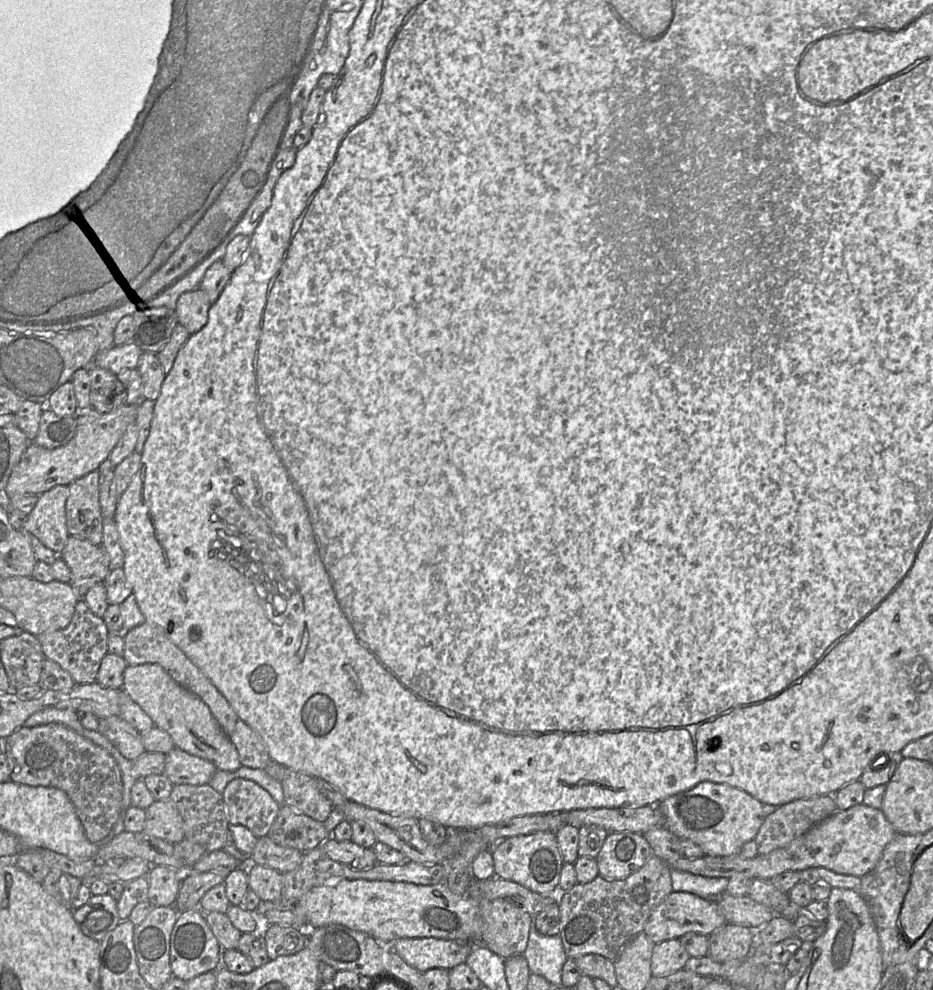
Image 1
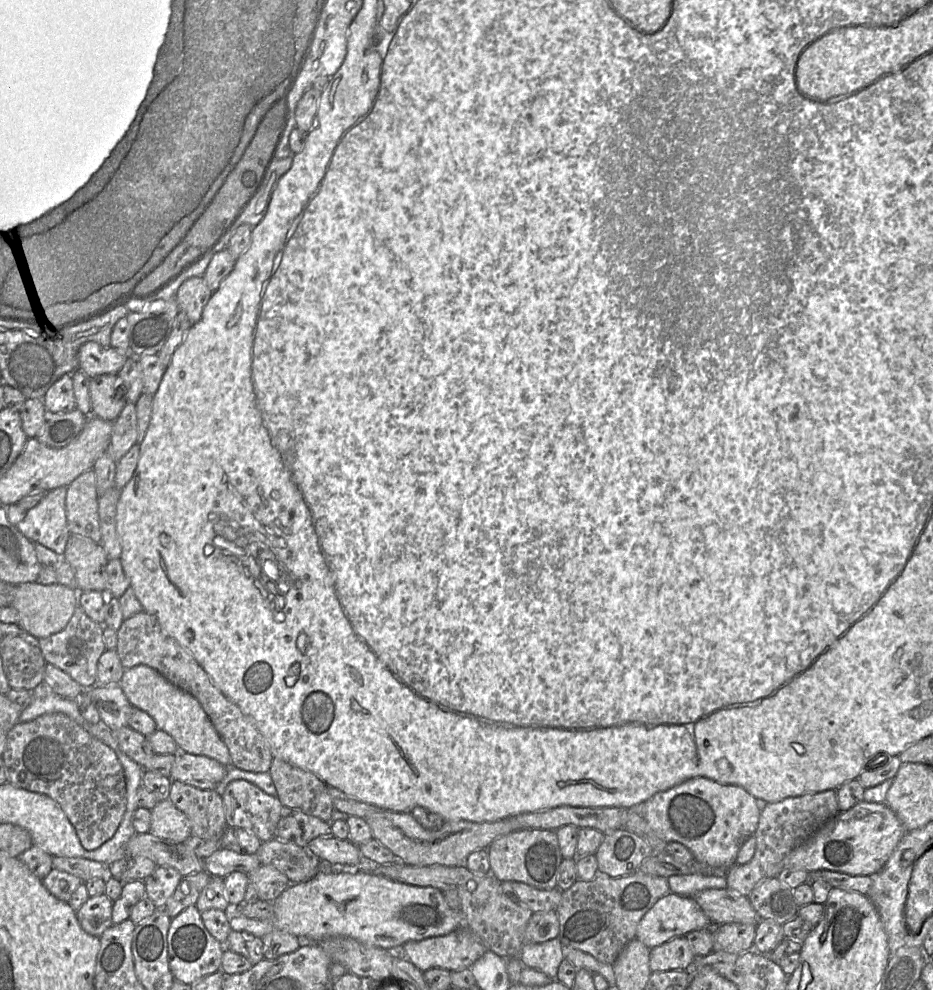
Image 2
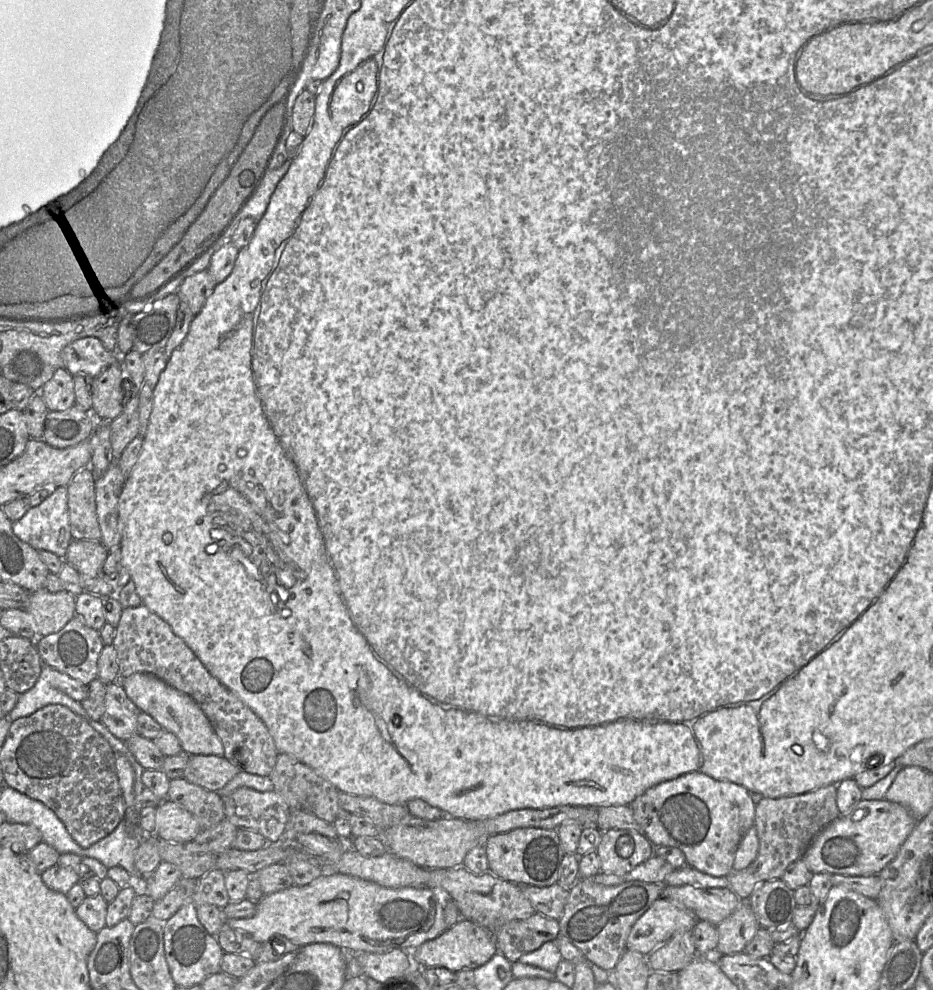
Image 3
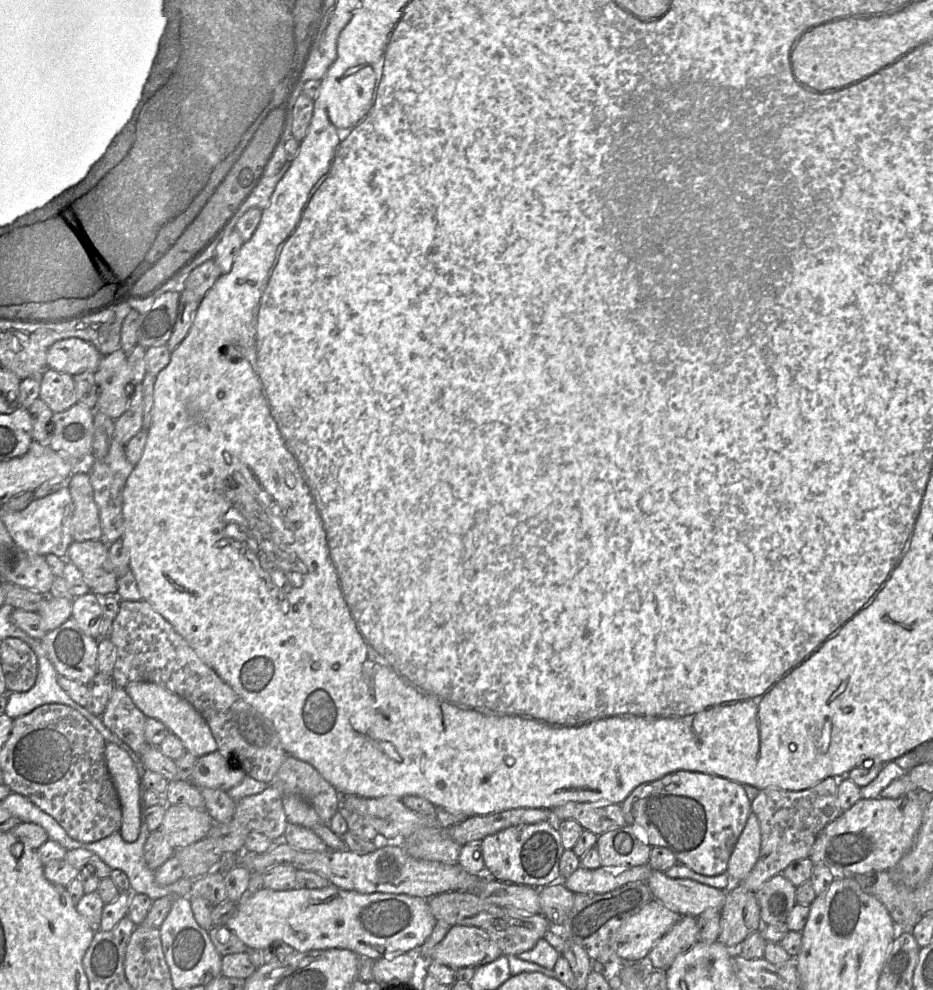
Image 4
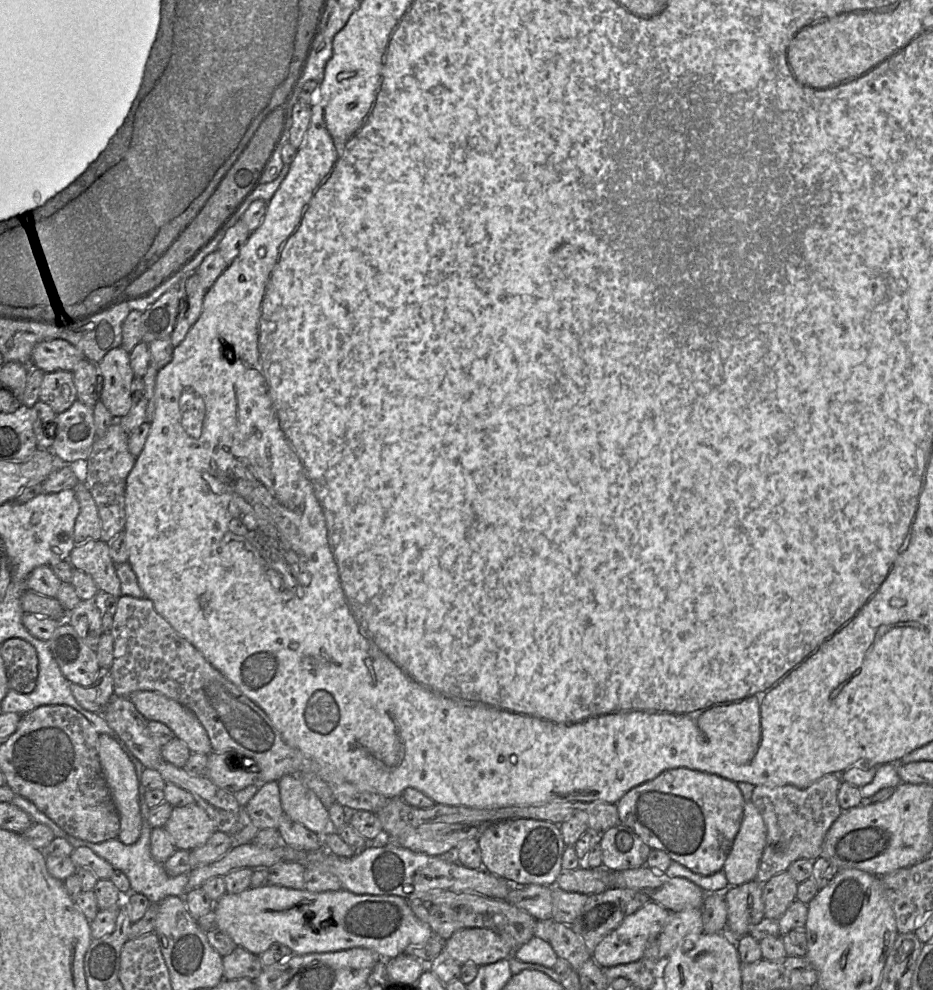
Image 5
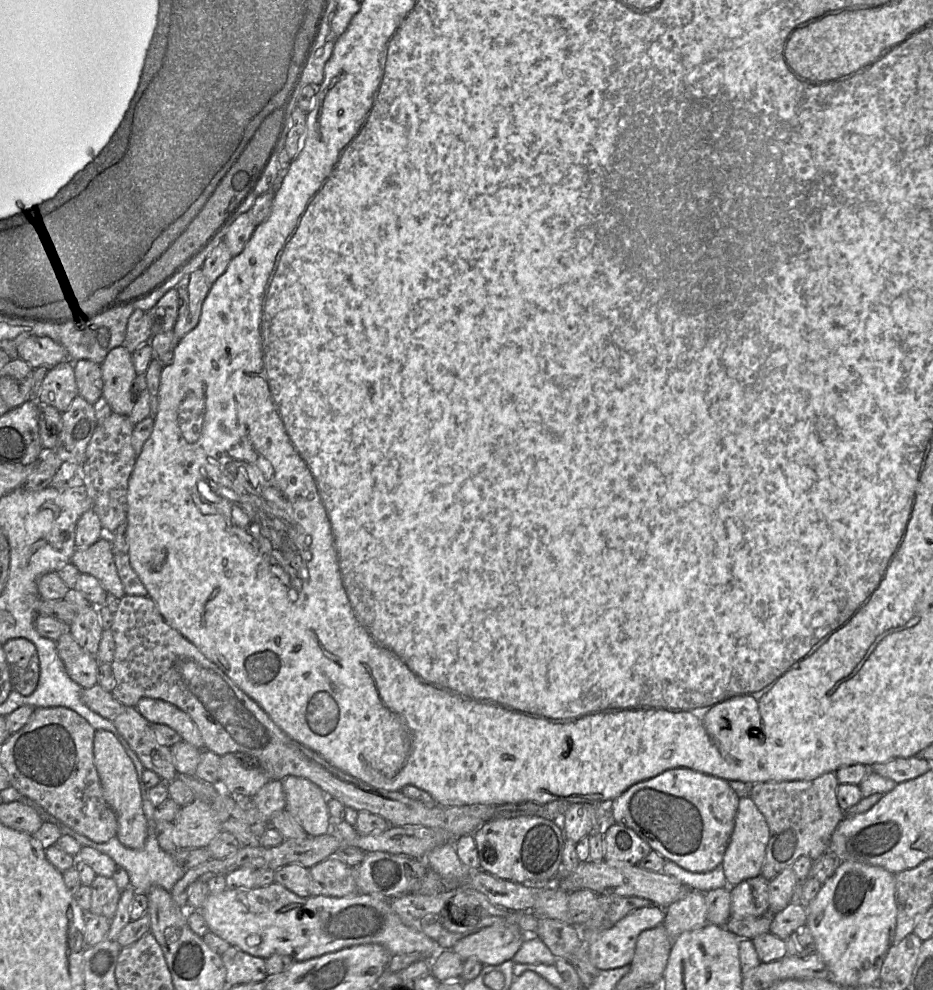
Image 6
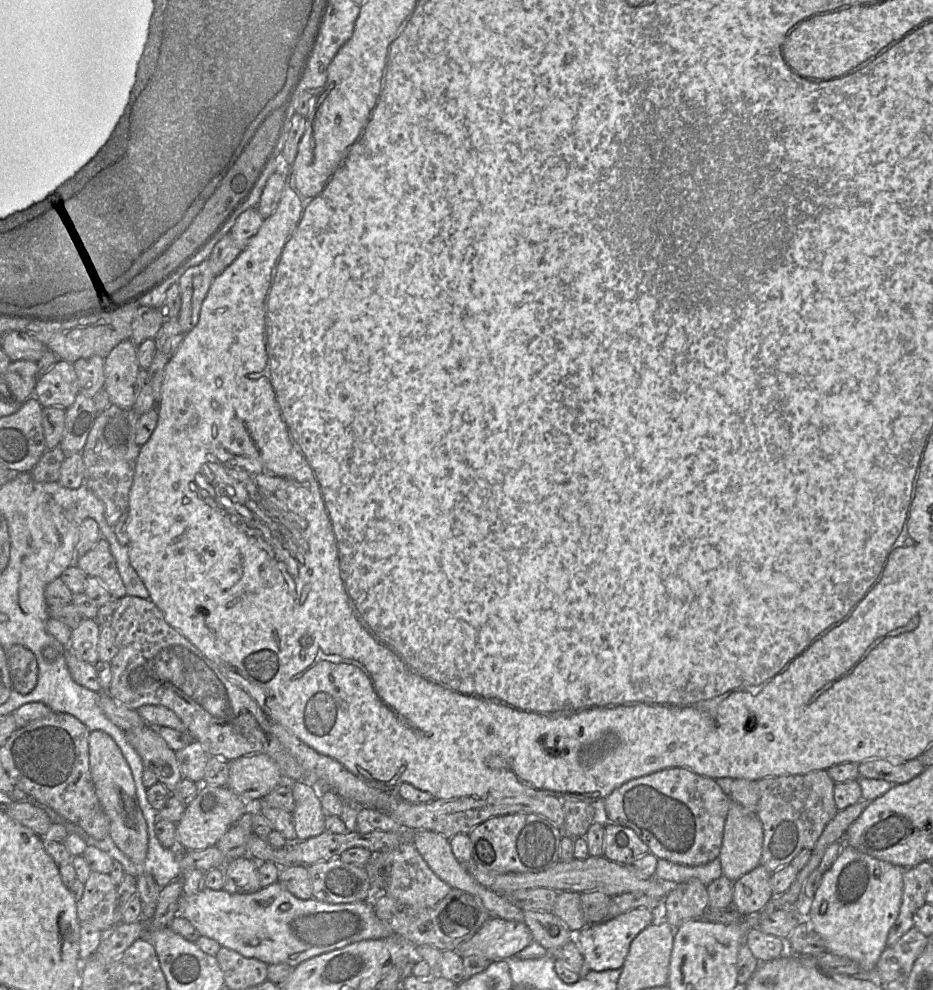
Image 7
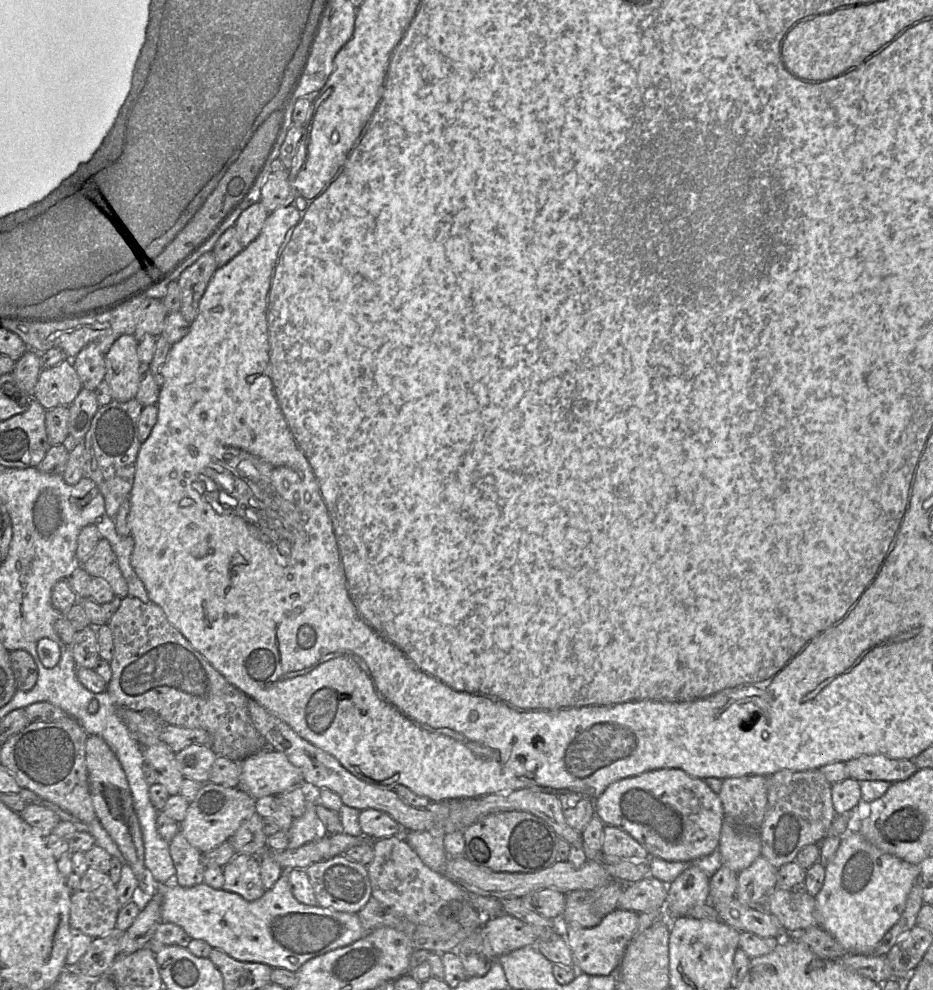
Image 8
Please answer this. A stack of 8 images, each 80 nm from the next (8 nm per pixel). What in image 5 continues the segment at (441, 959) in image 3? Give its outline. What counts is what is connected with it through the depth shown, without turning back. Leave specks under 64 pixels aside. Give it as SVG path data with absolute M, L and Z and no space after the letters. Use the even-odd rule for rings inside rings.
M487 928L457 930L445 941L443 953L460 965L472 961L478 966L513 956L513 951L505 940Z

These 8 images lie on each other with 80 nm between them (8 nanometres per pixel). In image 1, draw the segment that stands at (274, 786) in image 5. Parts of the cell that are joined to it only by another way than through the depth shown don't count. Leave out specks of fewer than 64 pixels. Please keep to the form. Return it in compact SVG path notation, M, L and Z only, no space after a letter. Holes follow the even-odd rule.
M234 778L222 796L230 825L245 826L256 838L268 834L280 806L264 788L252 780Z

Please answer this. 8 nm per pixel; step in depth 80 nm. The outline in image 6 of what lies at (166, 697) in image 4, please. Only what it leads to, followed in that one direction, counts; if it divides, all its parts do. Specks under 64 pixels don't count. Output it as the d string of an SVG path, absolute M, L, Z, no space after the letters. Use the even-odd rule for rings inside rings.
M149 697L141 698L135 708L152 724L164 724L175 730L182 741L204 750L201 733L191 717L167 701Z

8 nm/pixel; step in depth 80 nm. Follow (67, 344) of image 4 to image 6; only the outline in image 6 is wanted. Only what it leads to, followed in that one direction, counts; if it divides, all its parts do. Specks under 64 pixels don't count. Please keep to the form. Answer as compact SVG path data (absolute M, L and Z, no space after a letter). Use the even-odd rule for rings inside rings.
M30 336L18 346L17 352L18 358L27 362L33 369L41 366L51 369L56 365L69 360L64 347L48 337Z

